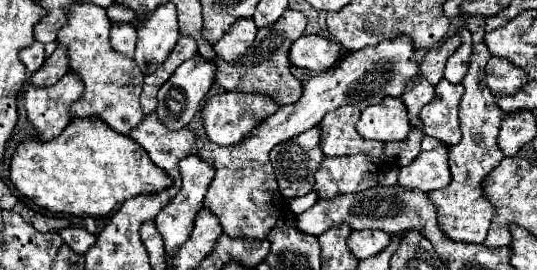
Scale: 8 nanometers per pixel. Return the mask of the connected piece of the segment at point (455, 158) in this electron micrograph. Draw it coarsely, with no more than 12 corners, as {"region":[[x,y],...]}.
{"region":[[467,16],[473,58],[459,104],[451,184],[429,192],[441,232],[483,244],[495,214],[485,176],[505,158],[483,82],[485,18]]}

